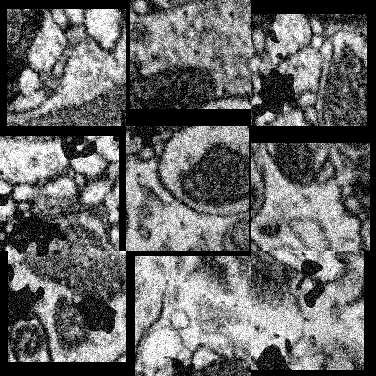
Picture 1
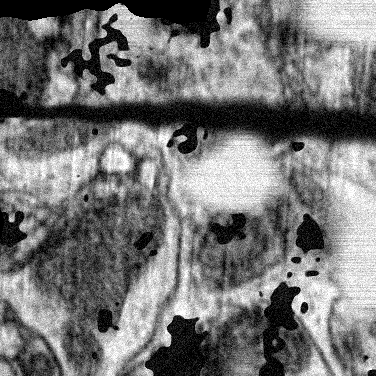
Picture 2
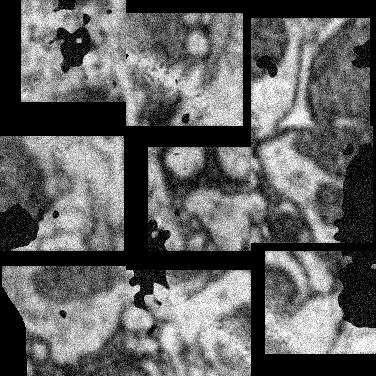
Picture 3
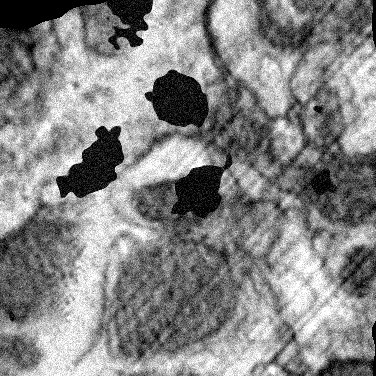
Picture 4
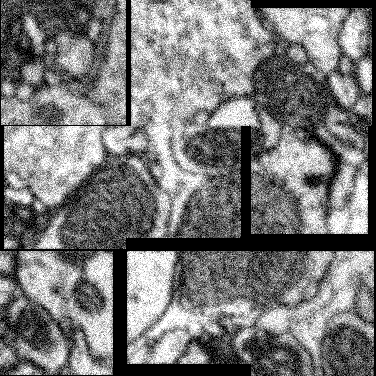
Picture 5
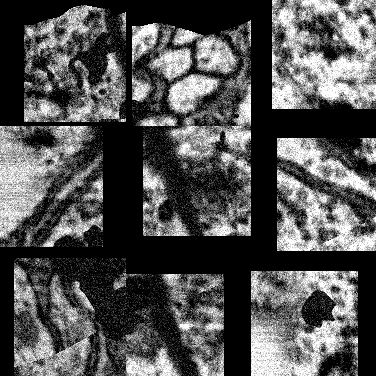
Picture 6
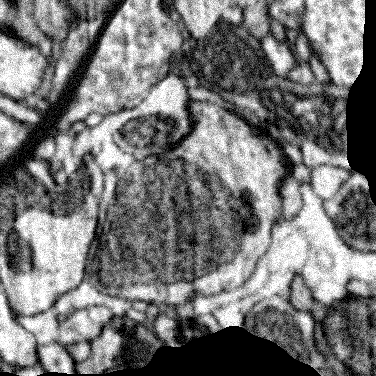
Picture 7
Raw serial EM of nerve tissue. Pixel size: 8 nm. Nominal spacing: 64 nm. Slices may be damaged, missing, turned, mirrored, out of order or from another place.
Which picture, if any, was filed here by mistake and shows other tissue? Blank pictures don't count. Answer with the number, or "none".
6

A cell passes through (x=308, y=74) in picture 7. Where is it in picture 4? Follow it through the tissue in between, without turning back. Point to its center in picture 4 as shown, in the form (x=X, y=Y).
(x=311, y=156)

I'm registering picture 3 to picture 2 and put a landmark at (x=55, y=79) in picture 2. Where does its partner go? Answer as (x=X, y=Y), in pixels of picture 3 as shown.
(x=186, y=41)

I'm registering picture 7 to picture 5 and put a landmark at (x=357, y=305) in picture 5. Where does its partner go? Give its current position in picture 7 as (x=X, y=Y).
(x=286, y=290)

